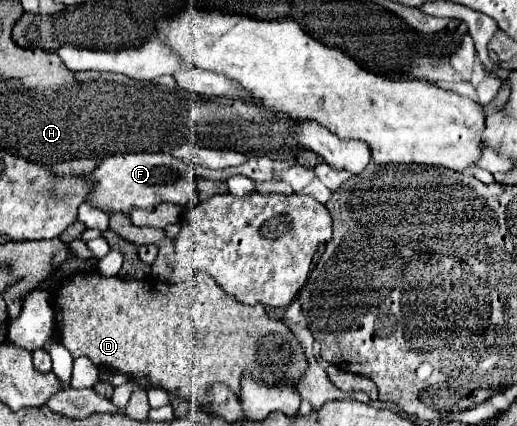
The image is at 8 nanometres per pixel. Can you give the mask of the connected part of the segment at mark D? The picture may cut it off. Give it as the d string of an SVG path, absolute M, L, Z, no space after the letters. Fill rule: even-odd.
M99 273L73 275L55 291L55 337L73 359L89 357L97 367L113 367L129 379L147 379L149 387L165 389L189 403L209 403L207 391L221 383L237 397L241 395L243 375L253 375L269 385L297 385L307 369L307 357L299 339L283 321L273 321L261 303L243 305L229 297L207 273L197 273L183 283L139 281L121 277L101 277Z

